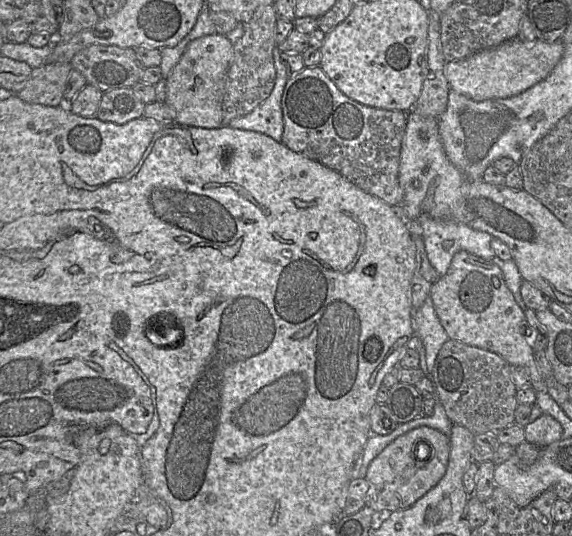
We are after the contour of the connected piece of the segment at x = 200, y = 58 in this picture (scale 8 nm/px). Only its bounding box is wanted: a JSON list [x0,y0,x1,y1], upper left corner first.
[165,33,233,129]

